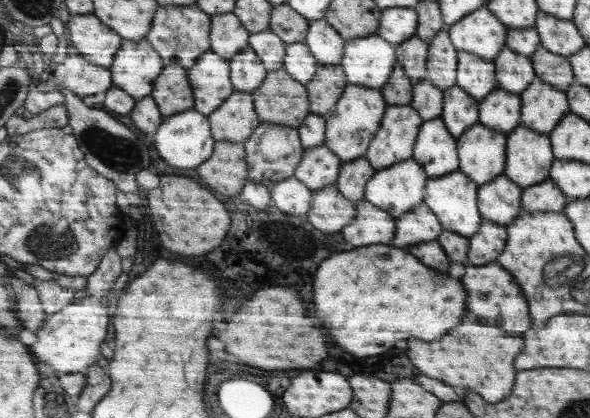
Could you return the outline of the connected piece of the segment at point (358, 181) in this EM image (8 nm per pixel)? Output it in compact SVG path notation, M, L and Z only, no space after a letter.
M365 157L356 161L343 163L340 179L335 182L339 193L354 204L364 200L367 182L376 174Z

